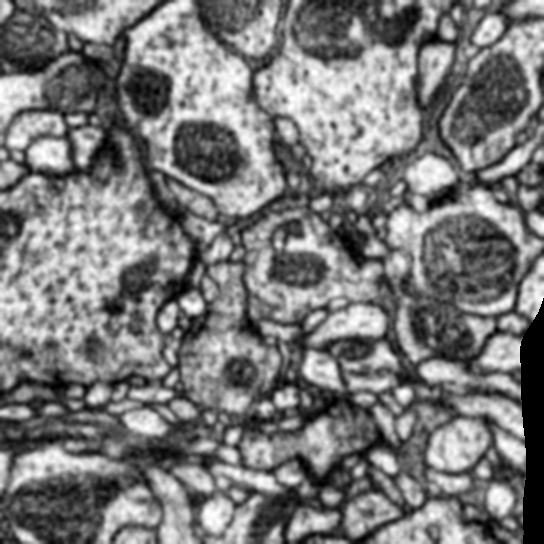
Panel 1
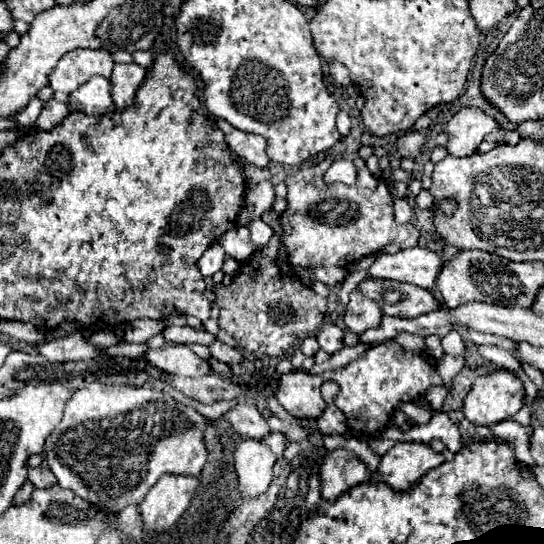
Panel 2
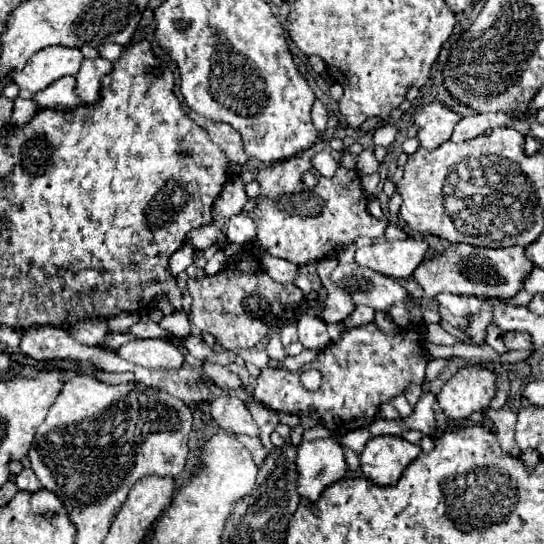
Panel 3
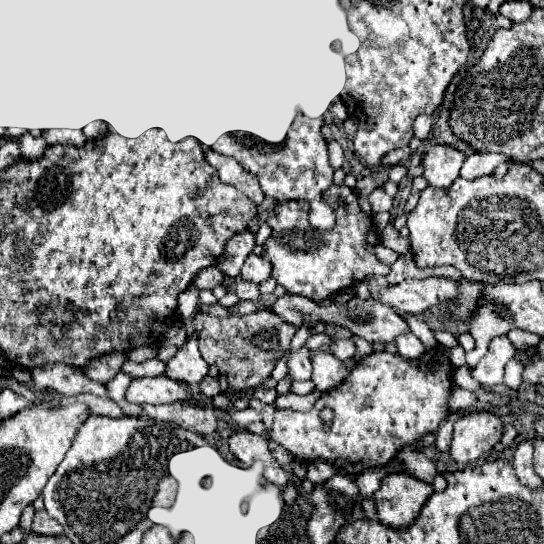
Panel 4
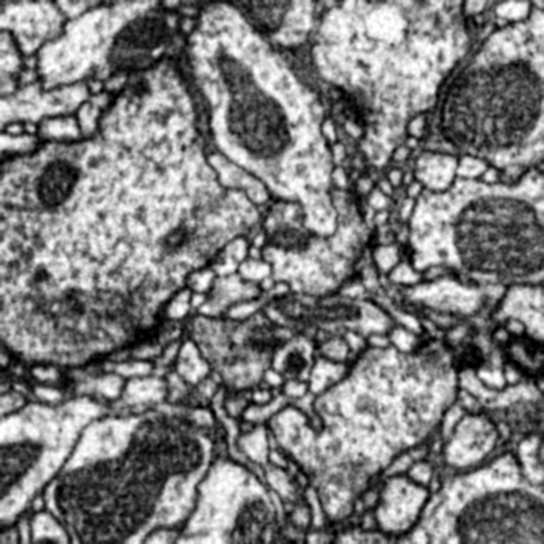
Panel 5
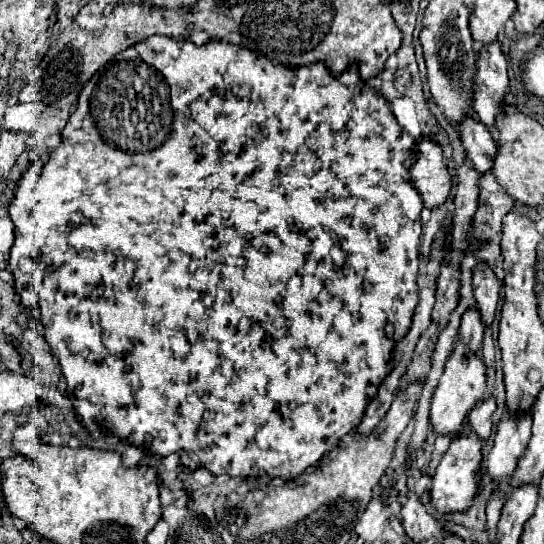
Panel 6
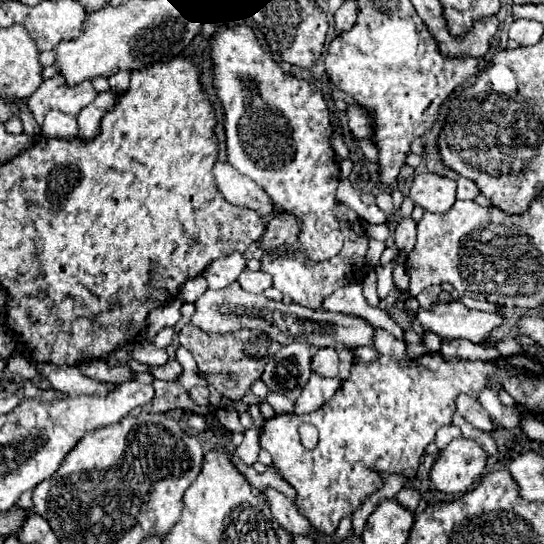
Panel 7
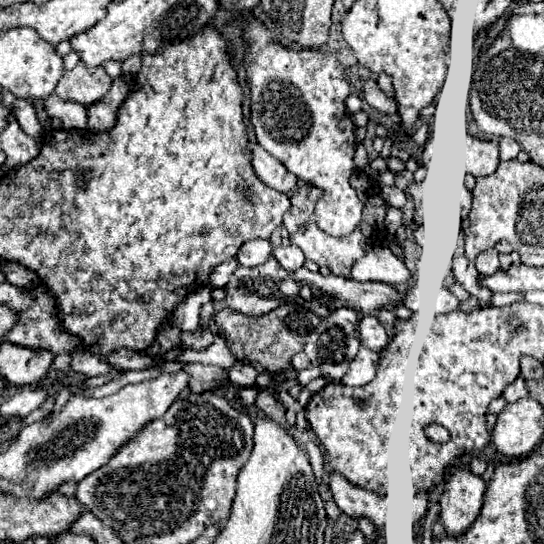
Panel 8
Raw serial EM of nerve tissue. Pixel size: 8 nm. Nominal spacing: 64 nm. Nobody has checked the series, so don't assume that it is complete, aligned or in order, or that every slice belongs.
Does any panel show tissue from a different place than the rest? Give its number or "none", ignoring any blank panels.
6

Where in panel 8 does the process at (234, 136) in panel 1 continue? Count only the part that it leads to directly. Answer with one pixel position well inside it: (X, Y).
(296, 100)

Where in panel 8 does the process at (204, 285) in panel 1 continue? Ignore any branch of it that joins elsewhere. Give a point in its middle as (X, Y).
(291, 259)

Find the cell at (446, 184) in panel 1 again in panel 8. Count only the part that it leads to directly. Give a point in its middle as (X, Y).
(479, 158)

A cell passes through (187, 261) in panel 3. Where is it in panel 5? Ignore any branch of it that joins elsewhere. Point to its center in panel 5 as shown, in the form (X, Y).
(180, 308)

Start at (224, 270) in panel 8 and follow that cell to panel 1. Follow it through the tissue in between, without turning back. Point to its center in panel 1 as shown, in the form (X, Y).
(192, 303)

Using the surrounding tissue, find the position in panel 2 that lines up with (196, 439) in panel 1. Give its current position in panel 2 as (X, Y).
(240, 382)

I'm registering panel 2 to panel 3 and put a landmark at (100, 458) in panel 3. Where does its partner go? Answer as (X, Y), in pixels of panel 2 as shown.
(118, 460)

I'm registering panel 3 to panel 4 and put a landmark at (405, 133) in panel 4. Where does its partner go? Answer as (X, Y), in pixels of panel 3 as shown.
(392, 96)

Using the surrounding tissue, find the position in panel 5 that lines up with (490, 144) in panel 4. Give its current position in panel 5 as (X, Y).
(490, 144)

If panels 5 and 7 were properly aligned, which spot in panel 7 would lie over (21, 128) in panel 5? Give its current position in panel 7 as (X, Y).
(27, 128)

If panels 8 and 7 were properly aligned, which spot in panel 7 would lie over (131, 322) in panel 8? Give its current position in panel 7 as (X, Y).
(92, 330)

